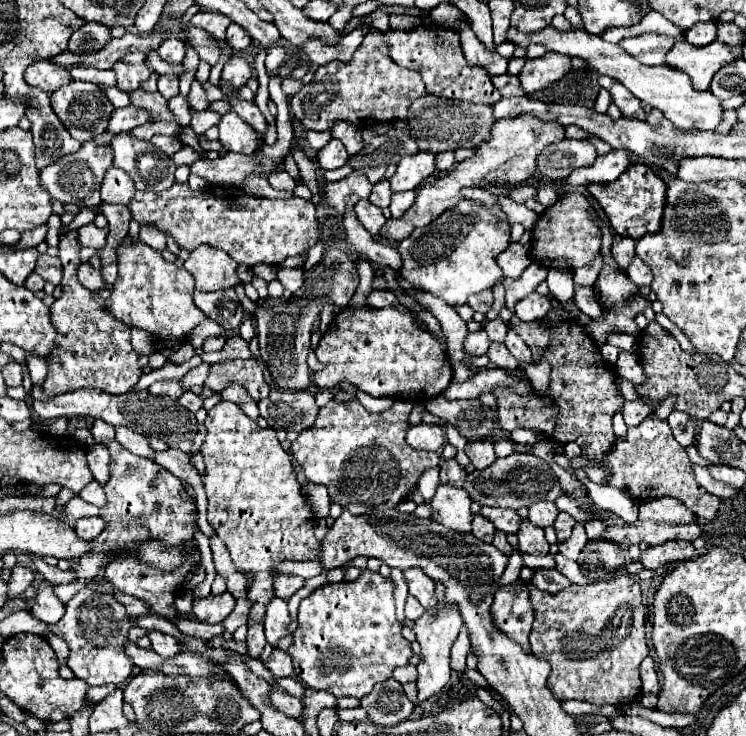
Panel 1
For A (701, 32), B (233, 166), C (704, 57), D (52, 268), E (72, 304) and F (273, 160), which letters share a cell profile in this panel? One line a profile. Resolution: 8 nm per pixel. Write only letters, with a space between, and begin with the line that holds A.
A
B F
C
D
E

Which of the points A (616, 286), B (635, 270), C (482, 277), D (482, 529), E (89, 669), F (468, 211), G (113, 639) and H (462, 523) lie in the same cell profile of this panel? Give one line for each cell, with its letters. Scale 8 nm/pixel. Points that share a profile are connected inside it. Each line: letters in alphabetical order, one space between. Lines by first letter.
A
B
C F
D
E G
H

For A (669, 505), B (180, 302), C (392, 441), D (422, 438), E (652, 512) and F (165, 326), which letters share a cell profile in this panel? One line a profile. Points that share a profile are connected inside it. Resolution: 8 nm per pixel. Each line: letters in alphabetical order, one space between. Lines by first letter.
A E
B F
C
D

